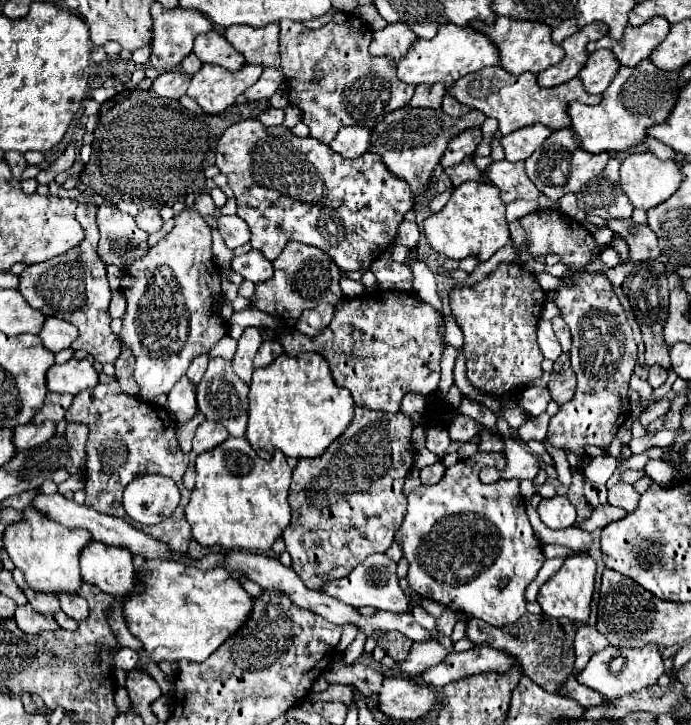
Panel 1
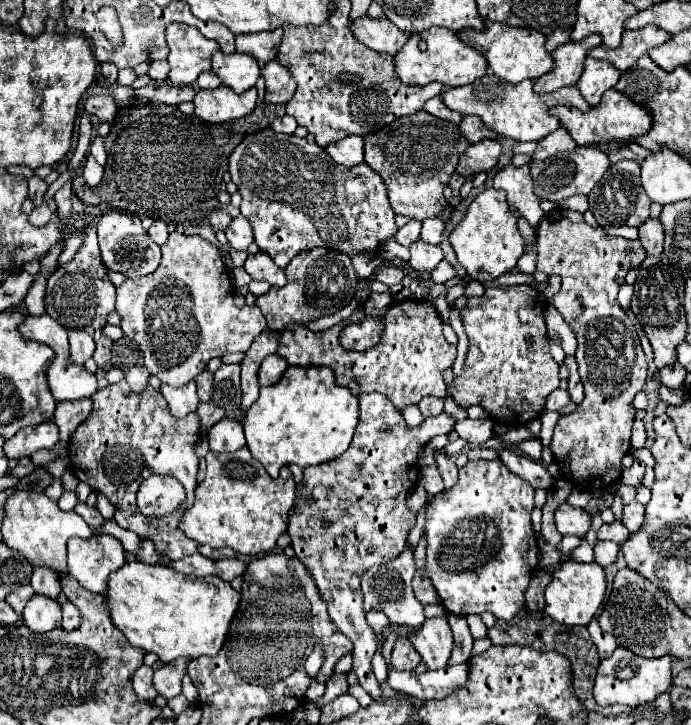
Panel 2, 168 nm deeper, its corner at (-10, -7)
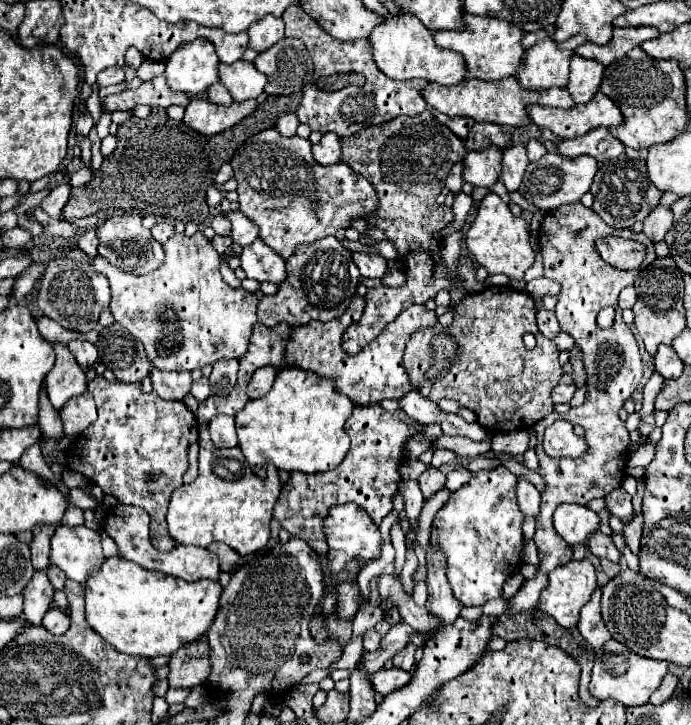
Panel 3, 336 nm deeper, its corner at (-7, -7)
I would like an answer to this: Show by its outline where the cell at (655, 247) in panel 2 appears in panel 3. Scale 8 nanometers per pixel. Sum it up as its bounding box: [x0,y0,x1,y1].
[644,206,672,242]

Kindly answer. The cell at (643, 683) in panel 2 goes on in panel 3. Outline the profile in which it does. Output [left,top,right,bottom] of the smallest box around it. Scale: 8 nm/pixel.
[590,640,668,708]

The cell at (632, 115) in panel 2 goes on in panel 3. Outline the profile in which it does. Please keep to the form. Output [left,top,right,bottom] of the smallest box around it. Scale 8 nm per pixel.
[528,92,624,140]

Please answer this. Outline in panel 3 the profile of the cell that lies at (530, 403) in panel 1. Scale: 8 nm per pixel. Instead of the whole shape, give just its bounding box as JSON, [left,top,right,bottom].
[552,384,576,404]

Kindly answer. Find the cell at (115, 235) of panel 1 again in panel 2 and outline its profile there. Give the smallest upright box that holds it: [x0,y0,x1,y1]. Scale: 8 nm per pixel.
[97,212,161,278]

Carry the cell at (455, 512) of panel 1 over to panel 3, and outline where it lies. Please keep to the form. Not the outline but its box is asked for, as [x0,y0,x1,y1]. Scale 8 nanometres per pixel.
[430,466,524,606]

